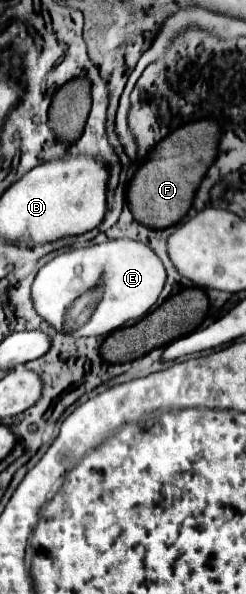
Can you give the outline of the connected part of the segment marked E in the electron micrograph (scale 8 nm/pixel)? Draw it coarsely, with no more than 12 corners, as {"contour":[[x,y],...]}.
{"contour":[[109,239],[61,249],[33,281],[57,331],[65,309],[103,283],[73,335],[109,335],[141,319],[167,273],[151,247]]}

